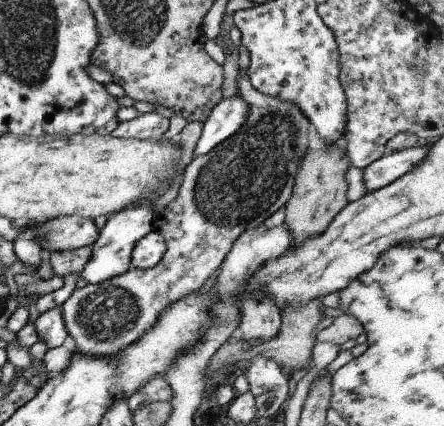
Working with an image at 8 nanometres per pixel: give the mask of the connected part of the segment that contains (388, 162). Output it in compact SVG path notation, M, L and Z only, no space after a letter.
M418 143L407 150L382 154L362 169L363 188L371 192L397 180L407 170L411 170L419 160L423 160L423 156L427 156L427 147L428 143Z

